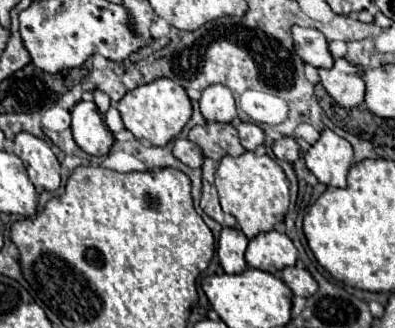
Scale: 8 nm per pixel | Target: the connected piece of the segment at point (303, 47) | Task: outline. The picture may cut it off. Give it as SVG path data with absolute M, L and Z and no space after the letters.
M293 27L293 41L295 41L295 51L297 55L313 65L313 67L323 67L329 69L333 65L333 57L327 49L327 39L323 37L323 33L319 33L317 29L309 29L309 27Z

